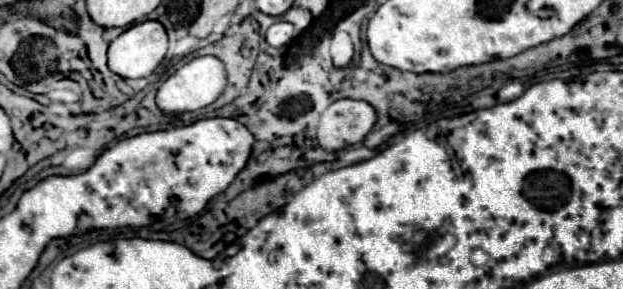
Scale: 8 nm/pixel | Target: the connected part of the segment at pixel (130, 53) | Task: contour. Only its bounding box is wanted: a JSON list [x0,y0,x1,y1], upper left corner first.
[108,22,168,78]

